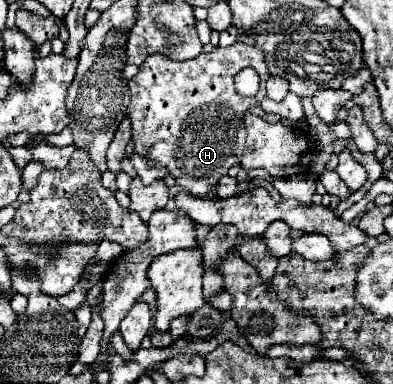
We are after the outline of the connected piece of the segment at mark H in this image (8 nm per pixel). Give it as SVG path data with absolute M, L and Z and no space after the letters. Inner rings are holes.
M233 43L227 49L215 47L211 53L201 53L191 61L167 61L161 53L147 57L139 73L129 81L131 103L127 117L131 121L133 151L167 167L183 191L195 197L209 195L219 177L227 175L233 165L239 165L245 145L243 115L249 107L263 101L267 79L263 51L255 45ZM245 67L253 67L261 79L259 93L251 99L239 95L233 83L233 77Z

